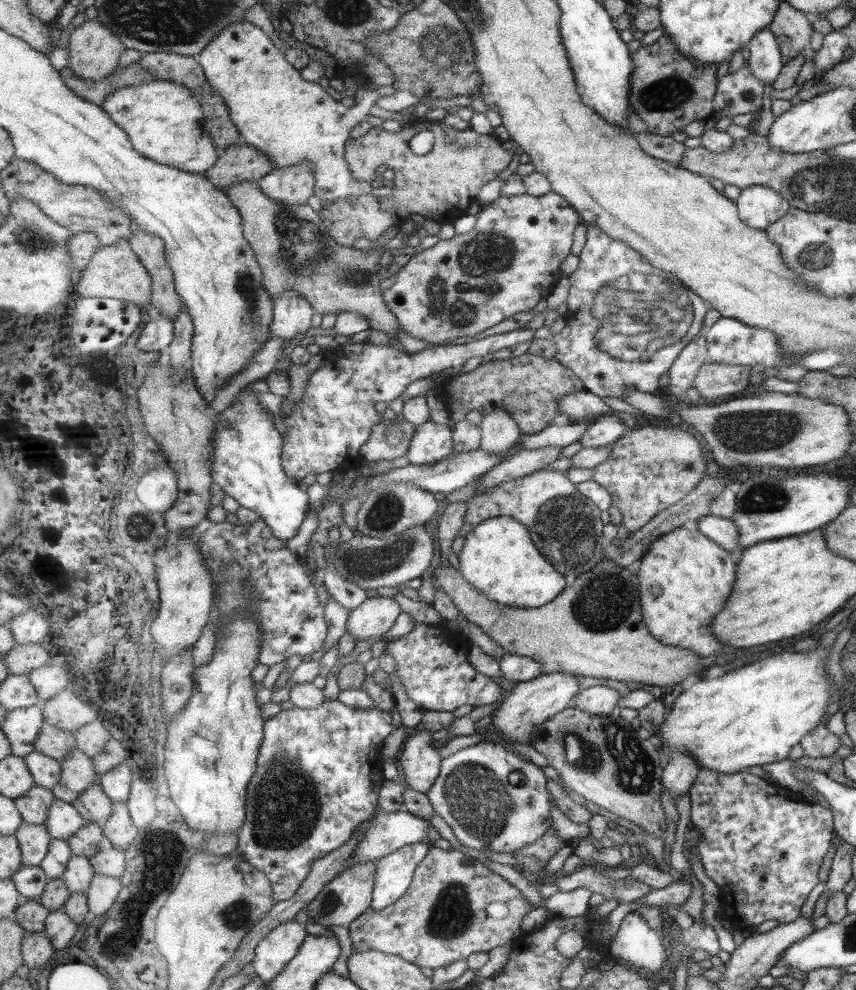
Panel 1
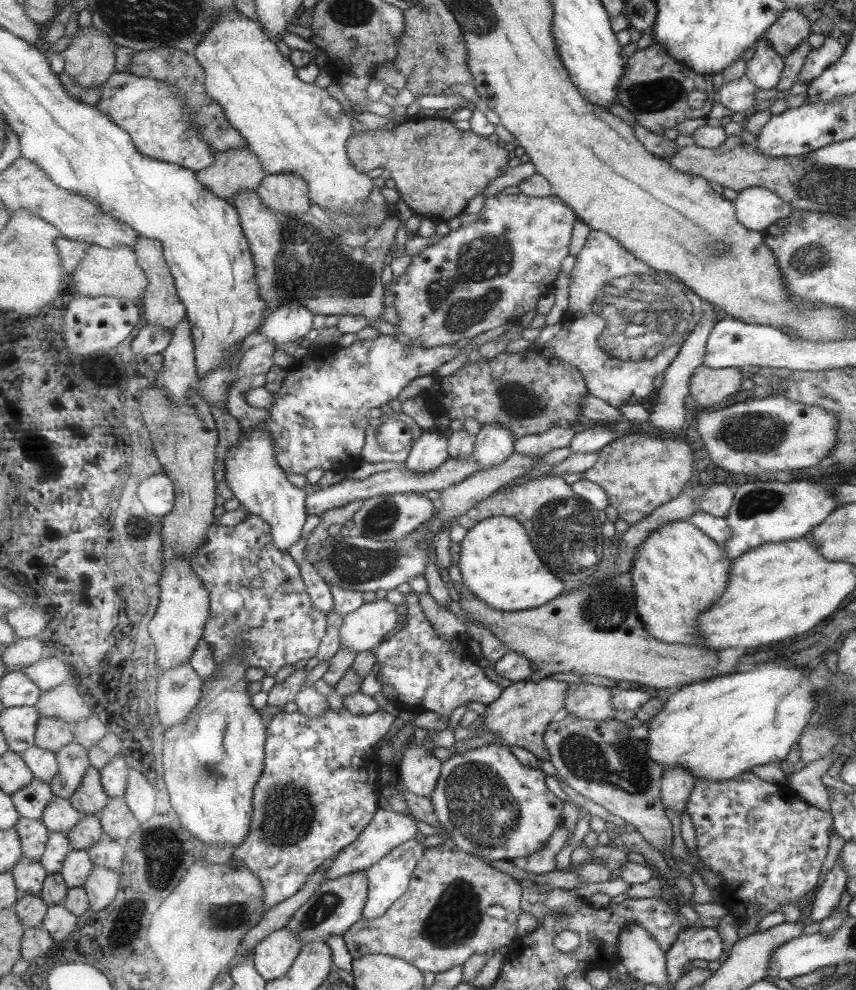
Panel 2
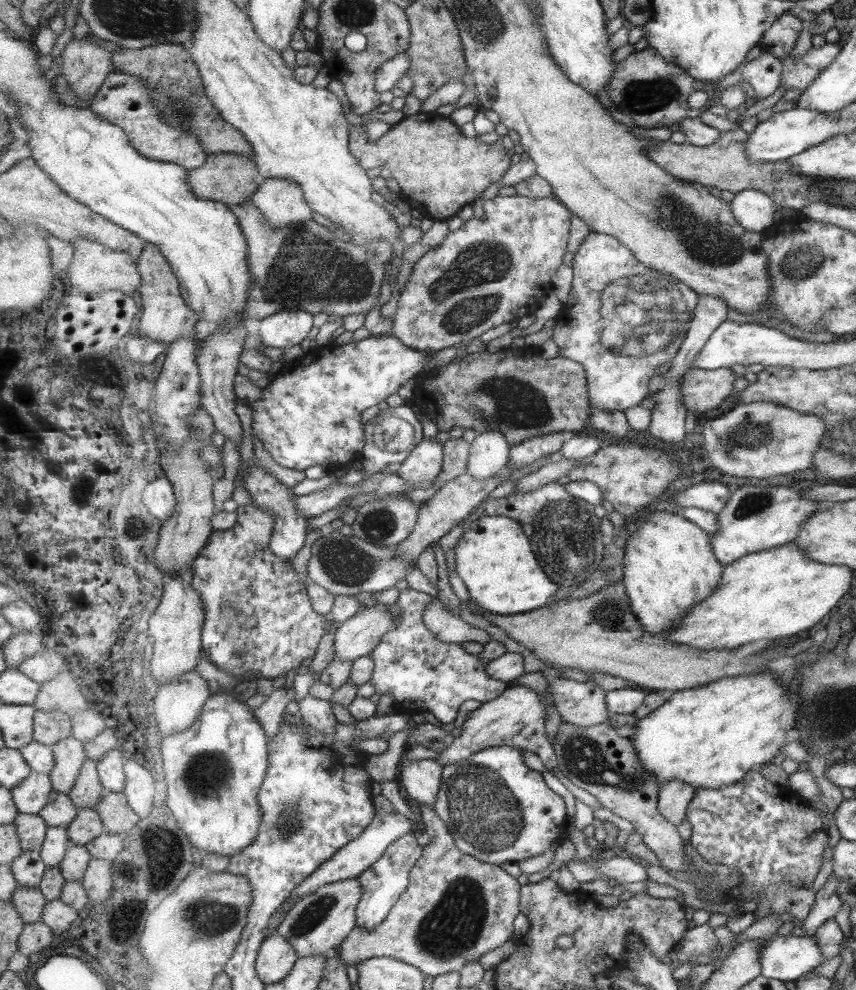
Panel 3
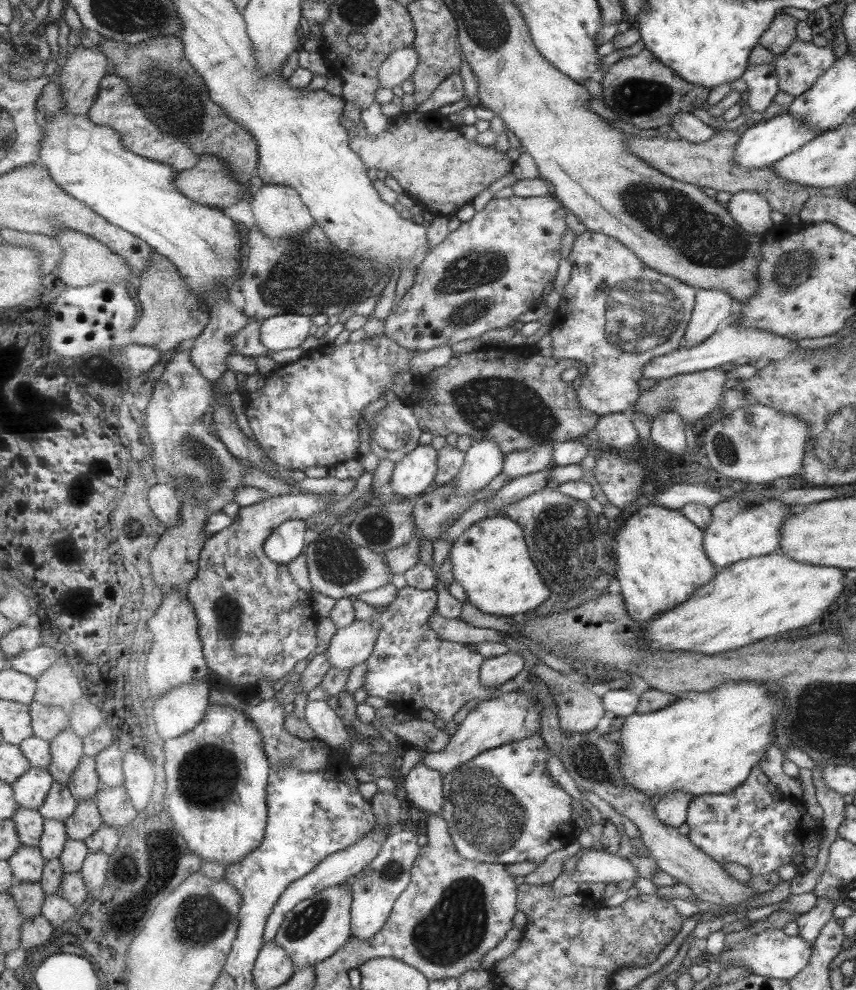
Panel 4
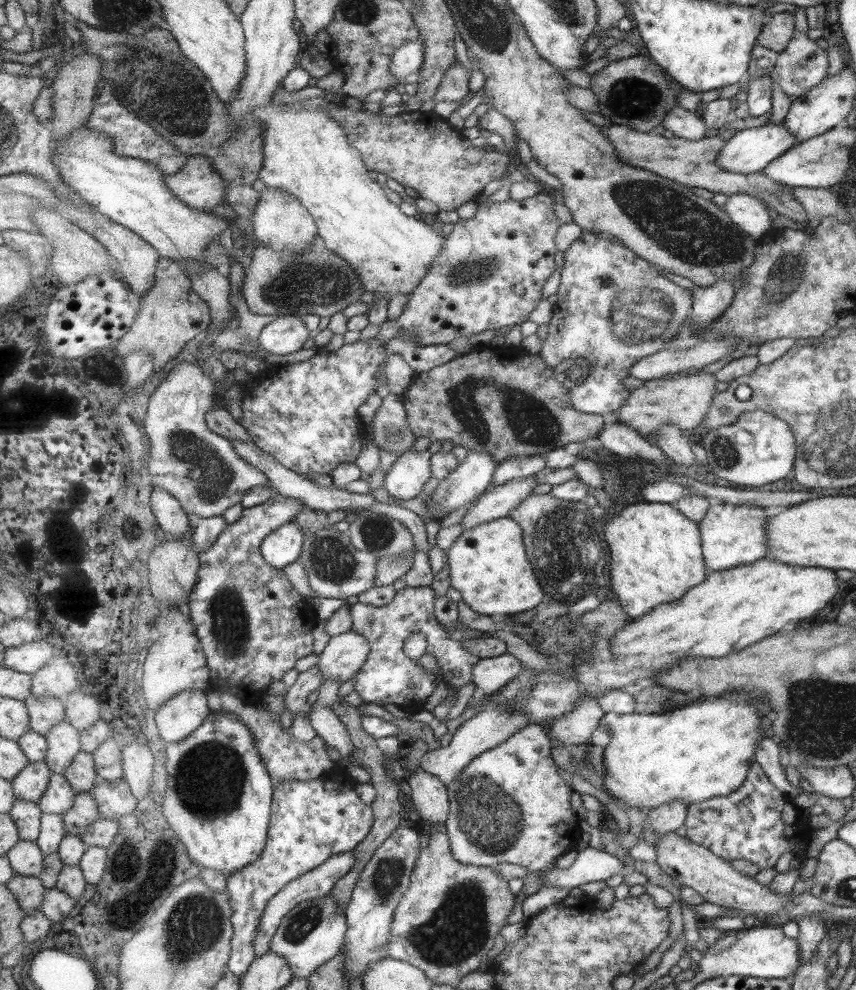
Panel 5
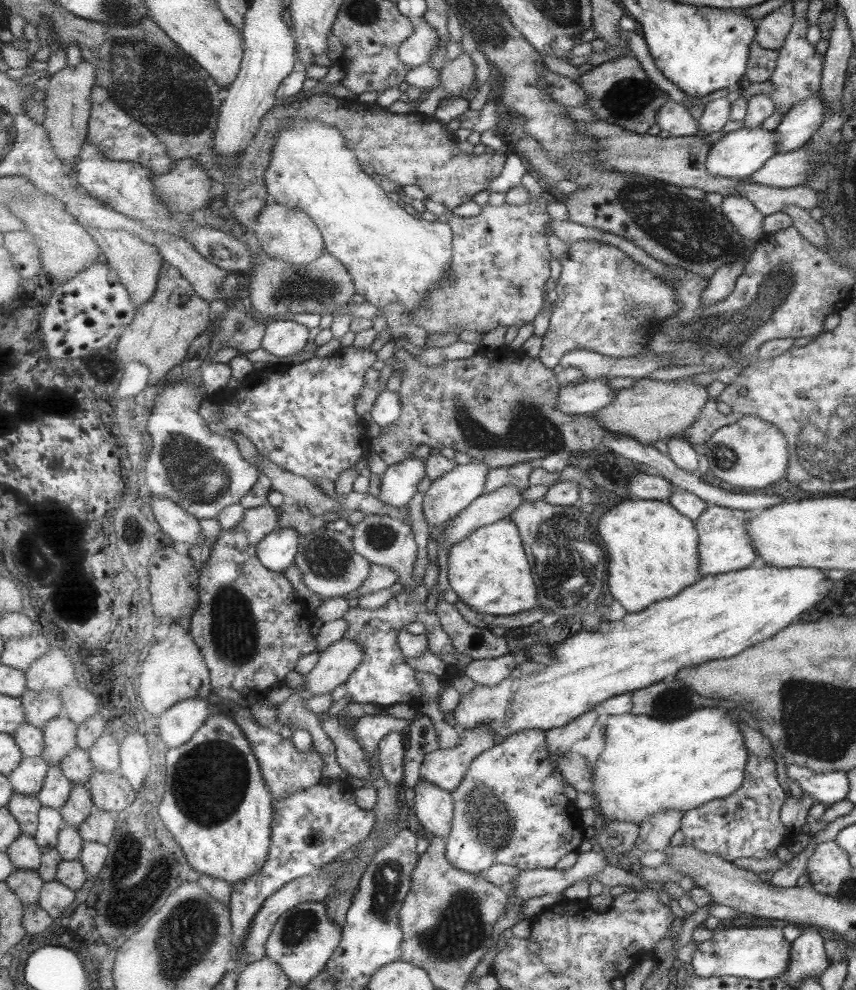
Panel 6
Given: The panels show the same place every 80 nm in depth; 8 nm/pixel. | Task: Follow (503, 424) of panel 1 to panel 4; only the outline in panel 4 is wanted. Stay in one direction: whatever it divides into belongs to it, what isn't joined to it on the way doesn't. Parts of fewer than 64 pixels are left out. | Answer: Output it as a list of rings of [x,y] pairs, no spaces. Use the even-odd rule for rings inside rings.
[[[491,439],[473,441],[466,450],[462,471],[450,483],[456,486],[456,495],[481,490],[503,472],[506,454],[501,445]]]

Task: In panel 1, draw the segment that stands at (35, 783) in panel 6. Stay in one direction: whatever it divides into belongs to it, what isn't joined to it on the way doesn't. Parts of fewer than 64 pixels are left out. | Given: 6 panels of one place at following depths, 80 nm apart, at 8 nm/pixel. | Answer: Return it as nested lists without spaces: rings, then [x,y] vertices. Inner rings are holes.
[[[35,786],[27,795],[17,799],[17,809],[24,820],[31,824],[43,824],[48,822],[51,806],[56,800],[53,791]]]

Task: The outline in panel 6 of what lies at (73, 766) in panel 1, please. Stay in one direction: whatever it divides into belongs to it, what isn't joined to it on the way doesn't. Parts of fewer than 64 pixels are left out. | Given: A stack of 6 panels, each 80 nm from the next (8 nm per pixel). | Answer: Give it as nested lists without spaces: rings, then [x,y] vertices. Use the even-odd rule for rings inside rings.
[[[63,714],[44,728],[44,739],[46,747],[42,758],[50,767],[60,767],[63,760],[78,747],[78,725]]]

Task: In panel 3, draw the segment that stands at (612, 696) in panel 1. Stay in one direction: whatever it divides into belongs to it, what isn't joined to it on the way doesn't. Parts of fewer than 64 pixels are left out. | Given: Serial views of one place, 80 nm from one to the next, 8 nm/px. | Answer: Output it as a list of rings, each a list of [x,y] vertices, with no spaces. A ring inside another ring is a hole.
[[[563,677],[554,679],[549,688],[556,698],[555,704],[562,715],[563,723],[571,723],[579,726],[591,726],[603,724],[611,715],[607,704],[608,692],[600,687],[599,681],[577,682]]]

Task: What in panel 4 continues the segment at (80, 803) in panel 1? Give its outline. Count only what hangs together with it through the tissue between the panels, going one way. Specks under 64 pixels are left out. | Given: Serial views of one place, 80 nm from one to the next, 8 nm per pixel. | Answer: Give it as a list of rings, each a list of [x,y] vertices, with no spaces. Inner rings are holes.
[[[84,755],[79,767],[73,773],[68,787],[78,803],[87,801],[87,799],[95,800],[97,793],[104,787],[97,772],[96,760]]]

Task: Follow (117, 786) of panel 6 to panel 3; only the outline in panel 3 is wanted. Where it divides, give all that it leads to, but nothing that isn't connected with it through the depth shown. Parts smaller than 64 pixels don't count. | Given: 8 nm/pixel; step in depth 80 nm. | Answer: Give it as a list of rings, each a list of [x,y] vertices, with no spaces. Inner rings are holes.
[[[107,792],[96,810],[101,815],[106,831],[119,836],[133,831],[142,819],[131,809],[125,792]]]

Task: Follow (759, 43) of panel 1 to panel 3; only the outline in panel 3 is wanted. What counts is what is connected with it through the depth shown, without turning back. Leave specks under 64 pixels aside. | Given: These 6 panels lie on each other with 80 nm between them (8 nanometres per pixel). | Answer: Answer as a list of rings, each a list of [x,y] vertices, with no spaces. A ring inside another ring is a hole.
[[[761,51],[755,60],[743,62],[740,71],[741,80],[751,86],[759,100],[773,94],[779,87],[782,62],[767,51]]]

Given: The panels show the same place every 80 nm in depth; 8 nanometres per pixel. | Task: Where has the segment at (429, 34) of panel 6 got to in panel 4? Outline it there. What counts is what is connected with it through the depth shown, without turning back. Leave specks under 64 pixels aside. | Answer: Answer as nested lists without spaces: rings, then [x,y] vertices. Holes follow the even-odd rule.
[[[414,45],[392,52],[392,55],[380,66],[381,88],[401,87],[405,80],[412,80],[419,63],[420,56]]]

